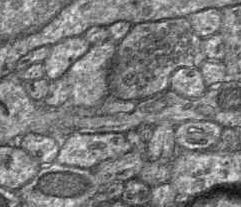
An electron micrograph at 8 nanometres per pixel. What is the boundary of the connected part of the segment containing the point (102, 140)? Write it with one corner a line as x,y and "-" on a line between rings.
73,132
61,140
55,162
92,169
108,159
115,159
131,151
122,132

